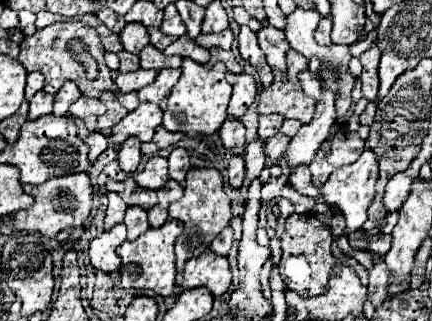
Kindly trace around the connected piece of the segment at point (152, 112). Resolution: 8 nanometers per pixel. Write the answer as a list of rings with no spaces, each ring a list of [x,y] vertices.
[[[140,103],[118,125],[114,125],[110,139],[116,145],[122,145],[128,137],[138,137],[140,141],[152,141],[154,131],[160,123],[162,123],[160,107],[154,103]]]

